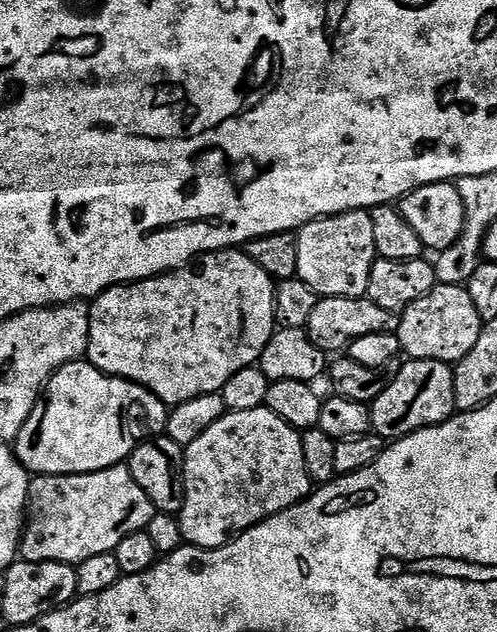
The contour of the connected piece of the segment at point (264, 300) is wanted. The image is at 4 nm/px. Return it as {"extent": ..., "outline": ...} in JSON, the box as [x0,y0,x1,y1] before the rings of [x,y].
{"extent":[87,249,275,405],"outline":[[[230,249],[227,251],[212,251],[209,255],[203,255],[200,259],[181,267],[178,271],[169,271],[166,275],[156,275],[150,279],[144,279],[138,283],[123,283],[107,289],[104,293],[92,300],[89,307],[89,350],[87,352],[88,362],[97,367],[104,375],[113,375],[117,379],[125,379],[128,383],[137,383],[145,387],[155,397],[159,397],[166,405],[176,405],[183,401],[191,401],[191,397],[200,395],[216,395],[239,373],[239,369],[247,369],[254,366],[260,360],[267,341],[271,341],[275,330],[275,316],[273,313],[273,293],[275,280],[251,257],[245,255],[244,250]]]}

